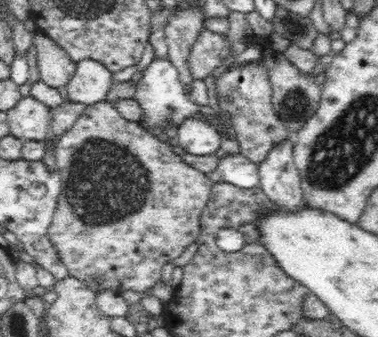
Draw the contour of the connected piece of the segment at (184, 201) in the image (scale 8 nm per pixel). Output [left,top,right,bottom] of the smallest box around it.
[47,101,213,318]

